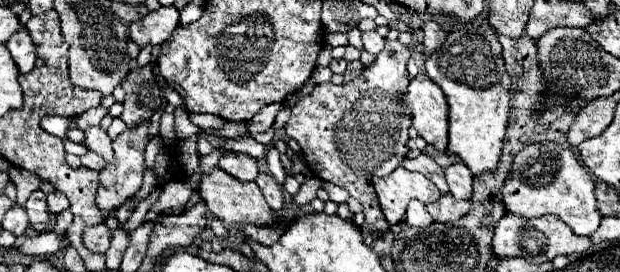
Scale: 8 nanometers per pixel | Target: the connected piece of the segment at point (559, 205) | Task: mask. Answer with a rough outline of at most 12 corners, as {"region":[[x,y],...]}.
{"region":[[526,146],[502,190],[508,212],[600,226],[594,180],[570,148]]}

